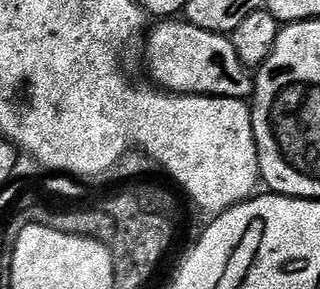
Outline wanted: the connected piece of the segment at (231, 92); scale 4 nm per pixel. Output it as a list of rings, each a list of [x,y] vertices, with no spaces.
[[[160,20],[148,34],[148,43],[144,46],[144,58],[148,61],[148,74],[159,89],[169,94],[202,94],[209,98],[241,97],[244,90],[245,67],[240,65],[232,50],[229,39],[223,34],[211,34],[197,26],[191,26],[183,20]]]

